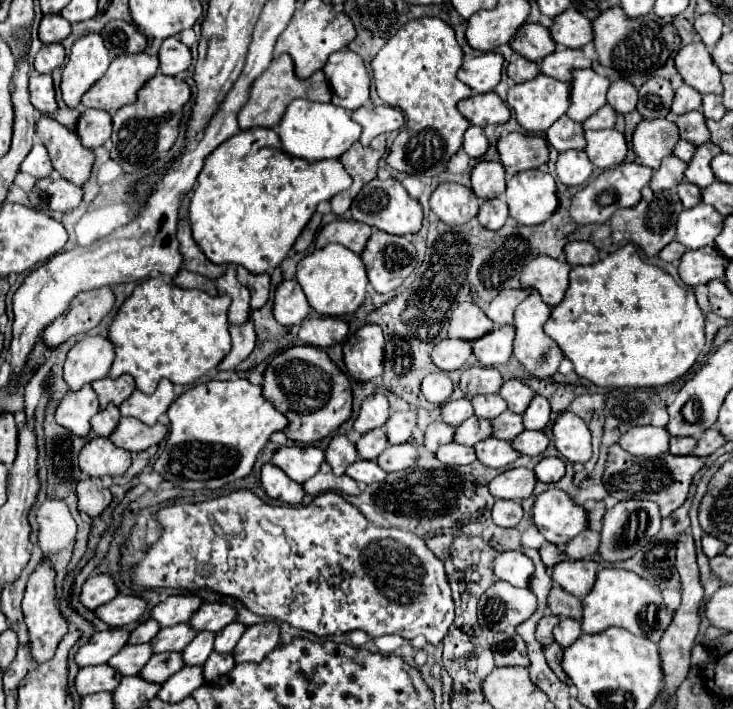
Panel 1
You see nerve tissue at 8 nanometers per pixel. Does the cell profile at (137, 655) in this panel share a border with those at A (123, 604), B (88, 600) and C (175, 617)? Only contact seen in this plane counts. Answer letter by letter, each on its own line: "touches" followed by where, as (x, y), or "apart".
A: apart
B: apart
C: apart

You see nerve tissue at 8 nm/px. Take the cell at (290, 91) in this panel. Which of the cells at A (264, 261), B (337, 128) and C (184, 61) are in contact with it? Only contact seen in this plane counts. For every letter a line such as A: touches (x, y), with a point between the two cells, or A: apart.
A: touches (258, 126)
B: touches (299, 98)
C: apart

